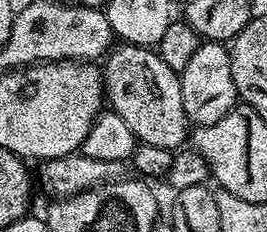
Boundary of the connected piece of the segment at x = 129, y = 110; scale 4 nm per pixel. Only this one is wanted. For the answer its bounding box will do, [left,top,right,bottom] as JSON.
[102,43,190,152]

